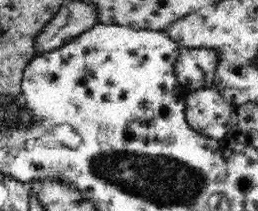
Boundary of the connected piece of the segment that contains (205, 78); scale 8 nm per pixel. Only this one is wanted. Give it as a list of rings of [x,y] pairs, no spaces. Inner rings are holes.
[[[180,47],[174,66],[180,88],[188,94],[209,86],[217,69],[218,56],[214,49]]]

